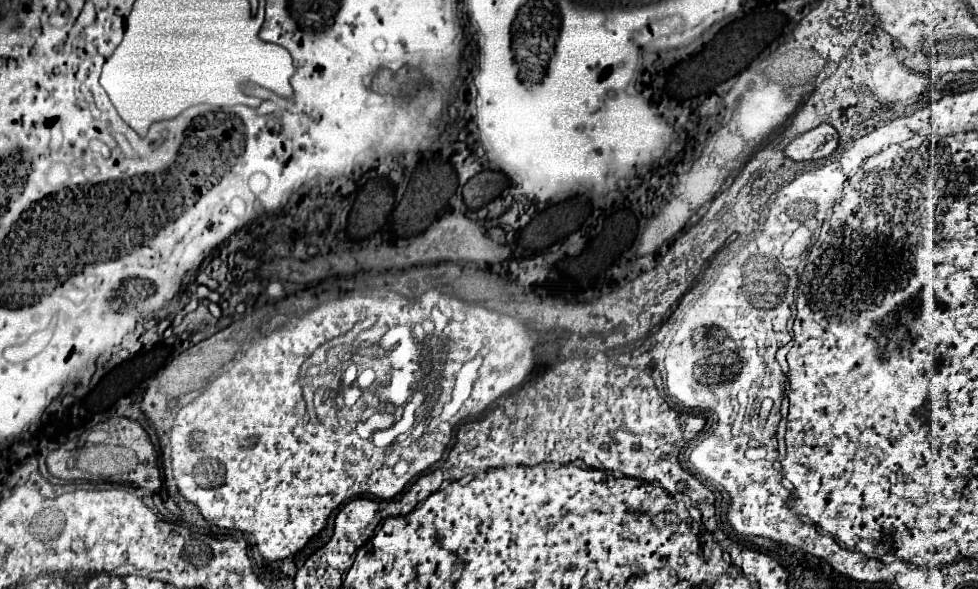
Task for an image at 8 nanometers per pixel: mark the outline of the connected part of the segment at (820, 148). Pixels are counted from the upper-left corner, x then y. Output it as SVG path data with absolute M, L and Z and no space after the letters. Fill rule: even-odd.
M822 123L822 125L814 127L812 131L806 131L806 133L798 135L796 139L792 139L786 145L784 155L792 161L822 159L822 157L828 157L836 147L838 147L836 129L828 123Z

